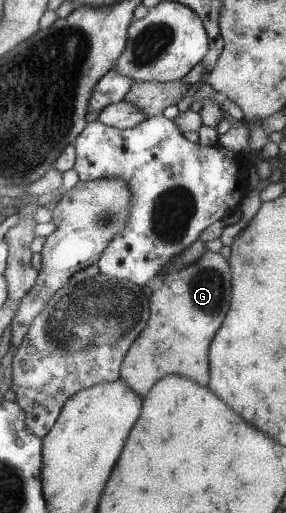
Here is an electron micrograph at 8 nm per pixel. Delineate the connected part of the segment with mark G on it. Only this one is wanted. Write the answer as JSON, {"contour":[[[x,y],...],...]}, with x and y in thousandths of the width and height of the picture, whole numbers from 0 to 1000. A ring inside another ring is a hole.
{"contour":[[[717,489],[685,513],[629,528],[577,532],[559,558],[521,573],[524,616],[500,655],[472,661],[441,686],[416,739],[493,776],[577,731],[619,729],[724,749],[724,674],[787,620],[808,569],[801,507],[769,493]]]}

